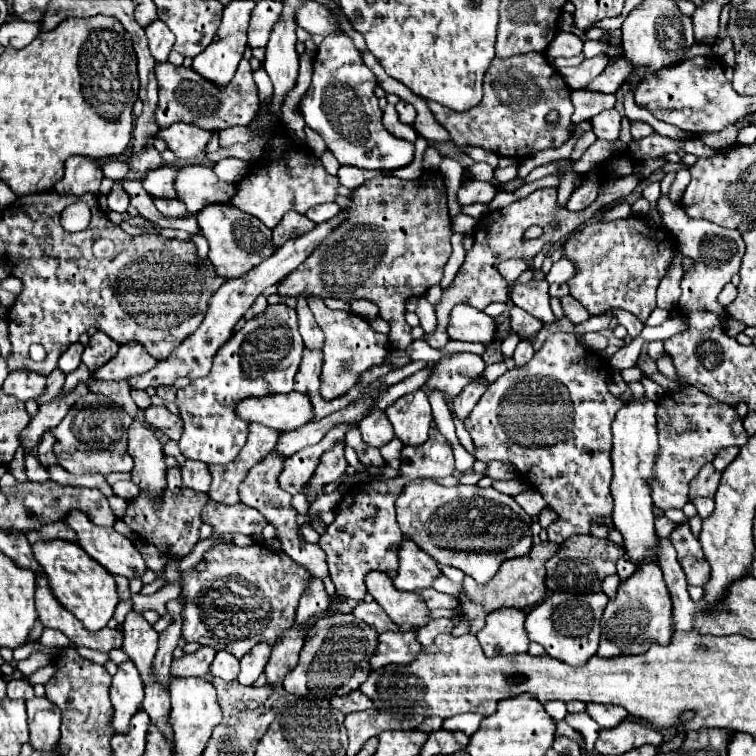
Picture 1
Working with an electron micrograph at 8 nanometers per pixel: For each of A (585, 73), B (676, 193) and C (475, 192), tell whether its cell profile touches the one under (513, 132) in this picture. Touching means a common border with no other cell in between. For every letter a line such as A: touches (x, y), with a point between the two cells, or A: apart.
A: touches (563, 80)
B: apart
C: apart

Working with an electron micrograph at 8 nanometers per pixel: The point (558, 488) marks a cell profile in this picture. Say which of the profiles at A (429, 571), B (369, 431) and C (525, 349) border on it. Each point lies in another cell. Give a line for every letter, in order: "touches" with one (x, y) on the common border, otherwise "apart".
A: apart
B: apart
C: touches (527, 362)

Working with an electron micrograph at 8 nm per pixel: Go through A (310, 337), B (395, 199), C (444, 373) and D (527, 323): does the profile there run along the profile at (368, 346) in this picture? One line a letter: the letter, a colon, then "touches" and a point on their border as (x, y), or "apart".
A: touches (318, 326)
B: touches (316, 297)
C: apart
D: apart

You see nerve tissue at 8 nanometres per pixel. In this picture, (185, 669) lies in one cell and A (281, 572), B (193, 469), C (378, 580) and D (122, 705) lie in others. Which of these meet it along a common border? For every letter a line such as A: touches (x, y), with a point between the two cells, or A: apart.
A: touches (210, 645)
B: apart
C: apart
D: apart

